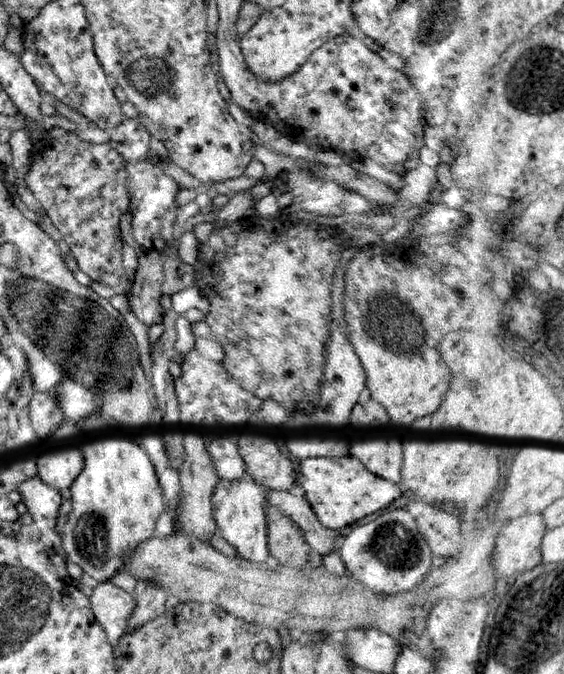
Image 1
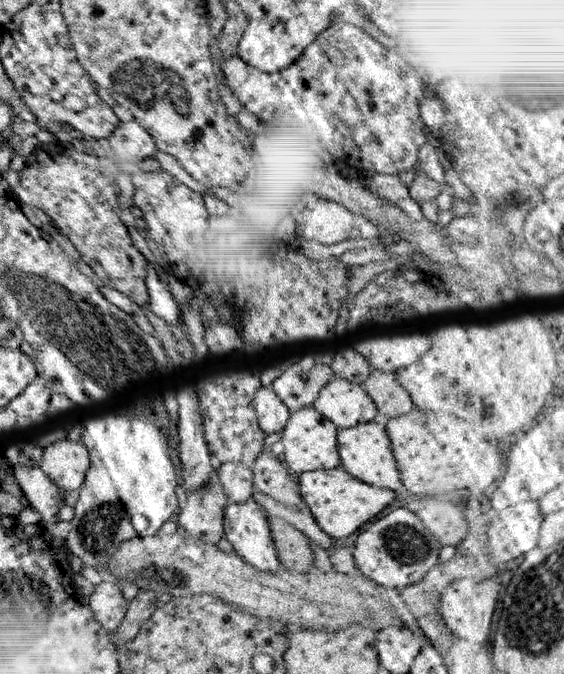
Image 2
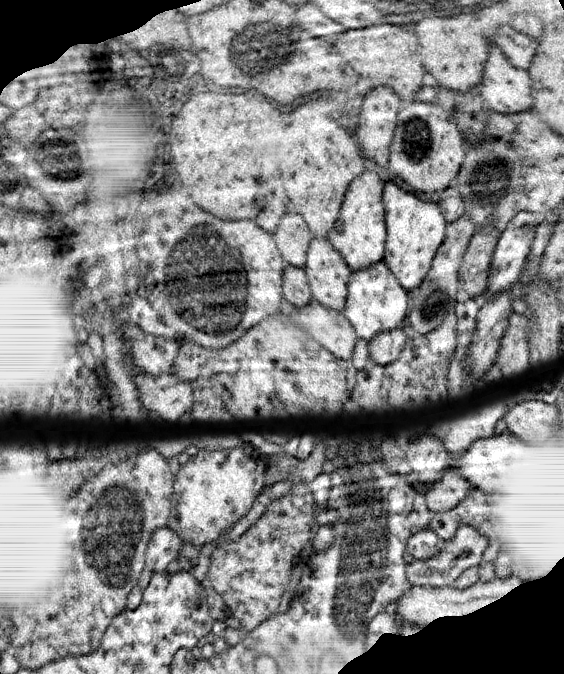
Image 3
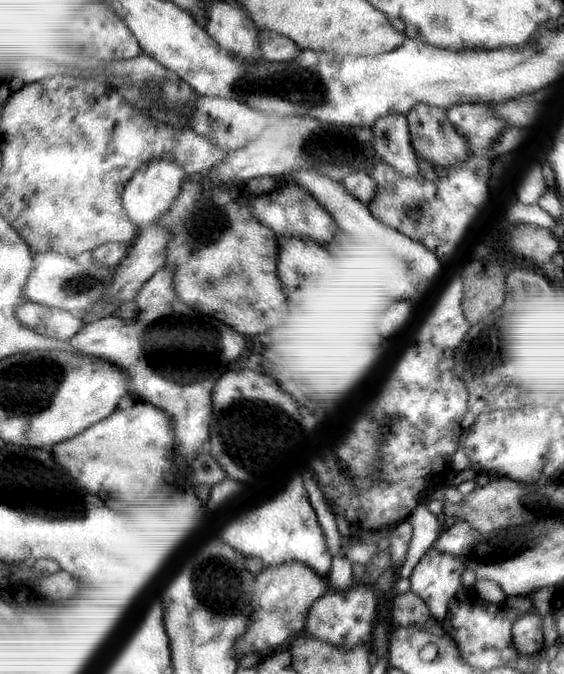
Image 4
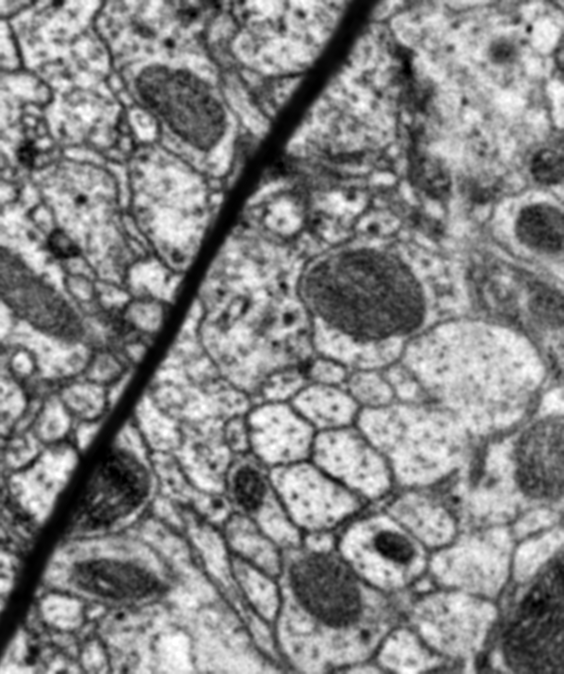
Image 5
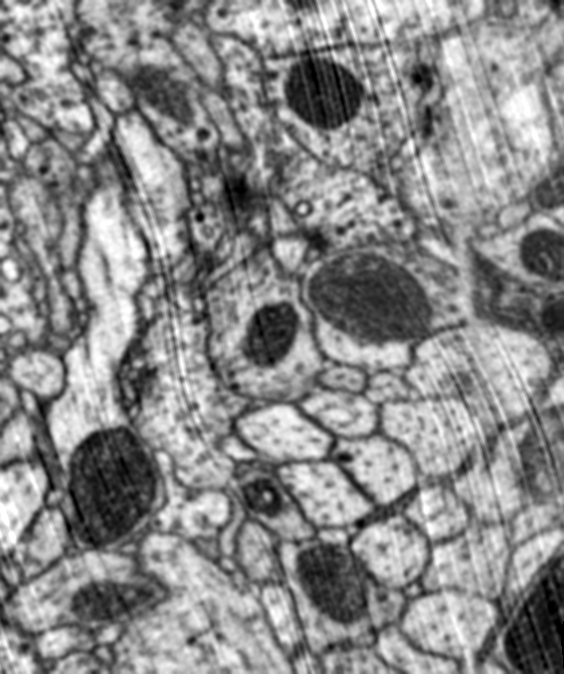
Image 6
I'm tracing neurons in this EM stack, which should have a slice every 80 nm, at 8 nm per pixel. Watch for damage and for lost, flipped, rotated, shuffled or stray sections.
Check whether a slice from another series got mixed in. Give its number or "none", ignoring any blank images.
4

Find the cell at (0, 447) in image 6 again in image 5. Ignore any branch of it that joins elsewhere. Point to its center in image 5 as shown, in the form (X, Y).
(52, 423)

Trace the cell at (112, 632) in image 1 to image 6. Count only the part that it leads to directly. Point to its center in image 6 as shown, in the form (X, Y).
(52, 644)

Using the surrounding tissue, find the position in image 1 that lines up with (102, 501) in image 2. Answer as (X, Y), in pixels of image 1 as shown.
(93, 503)

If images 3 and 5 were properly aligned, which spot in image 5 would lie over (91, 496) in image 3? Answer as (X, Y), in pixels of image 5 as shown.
(222, 95)

